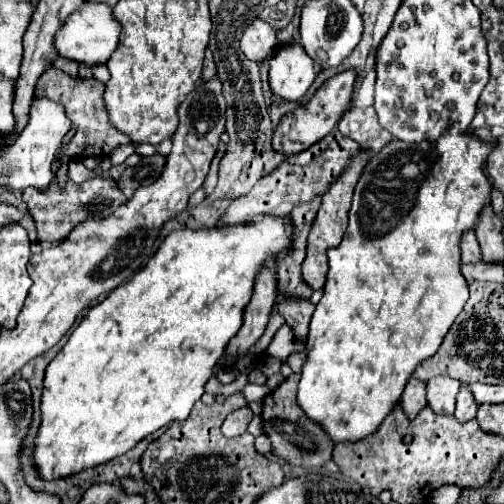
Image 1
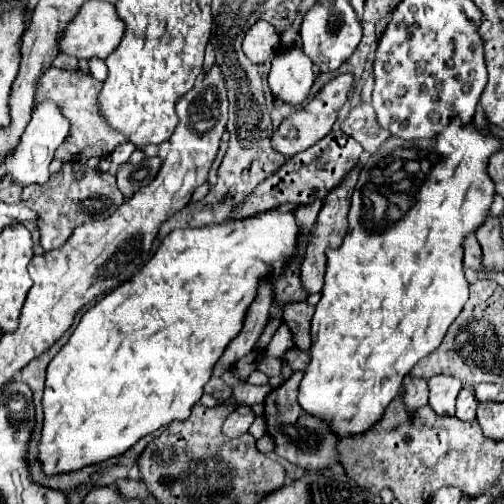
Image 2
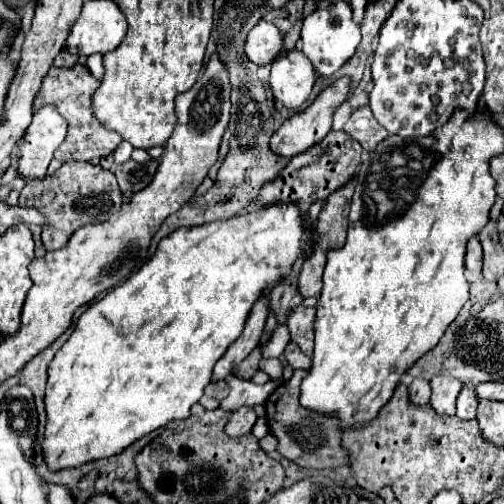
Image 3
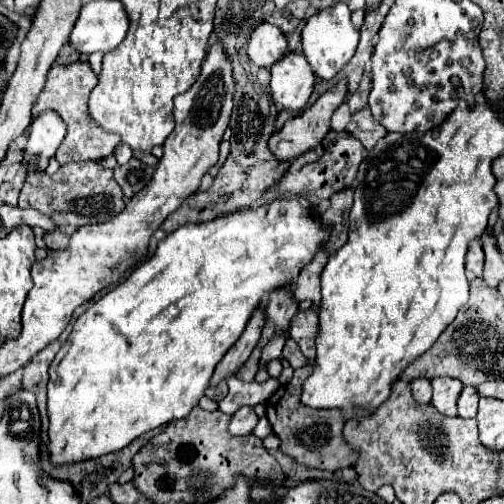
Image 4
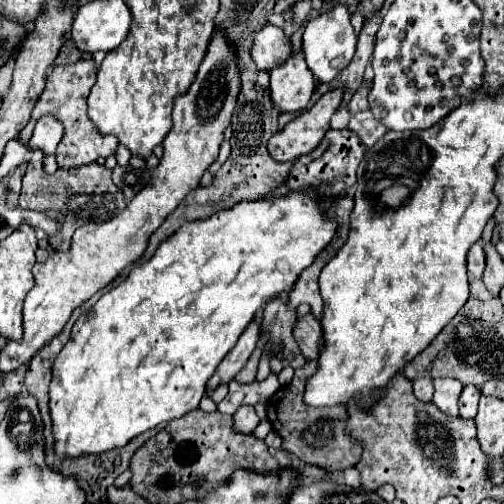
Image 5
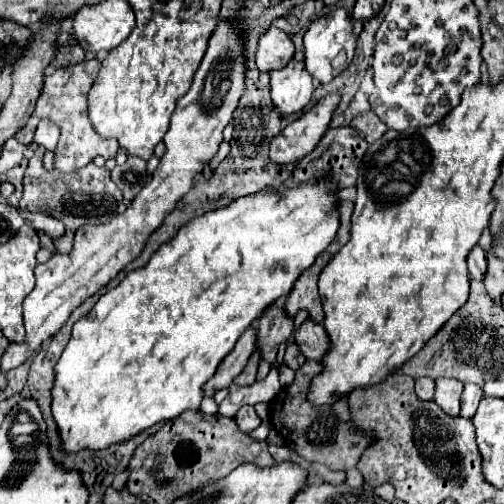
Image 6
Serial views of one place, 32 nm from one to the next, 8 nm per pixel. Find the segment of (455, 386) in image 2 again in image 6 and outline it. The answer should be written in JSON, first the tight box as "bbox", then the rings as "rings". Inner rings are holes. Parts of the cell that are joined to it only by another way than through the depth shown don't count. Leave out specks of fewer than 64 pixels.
{"bbox":[434,378,464,416],"rings":[[[438,378],[436,380],[436,394],[434,402],[448,414],[448,416],[458,416],[460,414],[460,392],[464,384],[454,378]]]}

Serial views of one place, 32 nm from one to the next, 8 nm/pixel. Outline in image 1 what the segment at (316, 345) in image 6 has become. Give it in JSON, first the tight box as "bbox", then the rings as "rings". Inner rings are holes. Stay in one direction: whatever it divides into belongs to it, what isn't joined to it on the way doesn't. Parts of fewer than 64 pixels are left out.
{"bbox":[278,298,314,342],"rings":[[[282,298],[278,300],[278,312],[286,318],[286,324],[292,326],[292,330],[296,332],[296,338],[306,342],[306,334],[308,334],[308,322],[312,318],[314,312],[314,304],[310,300],[302,300],[302,298]]]}

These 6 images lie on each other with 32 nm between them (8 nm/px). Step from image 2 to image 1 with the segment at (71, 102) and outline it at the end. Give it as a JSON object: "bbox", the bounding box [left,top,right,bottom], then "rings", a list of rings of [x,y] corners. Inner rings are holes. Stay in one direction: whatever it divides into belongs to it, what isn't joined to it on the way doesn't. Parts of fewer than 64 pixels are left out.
{"bbox":[36,68,130,160],"rings":[[[48,68],[36,82],[36,94],[62,102],[66,106],[66,112],[76,126],[76,134],[66,148],[70,158],[78,160],[78,158],[86,158],[86,156],[108,156],[116,146],[130,144],[130,138],[124,132],[120,132],[108,118],[108,112],[104,106],[104,84],[102,82],[98,82],[94,78],[92,80],[84,80],[84,78],[74,80],[56,68]]]}

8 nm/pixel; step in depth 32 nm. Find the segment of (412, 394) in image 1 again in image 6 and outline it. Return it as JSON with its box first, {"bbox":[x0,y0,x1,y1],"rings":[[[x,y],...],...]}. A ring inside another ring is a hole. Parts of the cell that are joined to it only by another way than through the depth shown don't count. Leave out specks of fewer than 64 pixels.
{"bbox":[416,378,434,400],"rings":[[[418,378],[416,380],[416,396],[420,400],[432,400],[432,396],[434,396],[434,380],[432,378]]]}

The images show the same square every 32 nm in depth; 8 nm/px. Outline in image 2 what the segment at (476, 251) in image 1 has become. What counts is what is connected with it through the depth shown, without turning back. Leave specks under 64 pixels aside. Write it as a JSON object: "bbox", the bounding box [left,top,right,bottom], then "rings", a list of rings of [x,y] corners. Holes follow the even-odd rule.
{"bbox":[464,234,482,268],"rings":[[[468,234],[464,238],[464,266],[466,268],[478,268],[482,264],[482,250],[474,234]]]}

